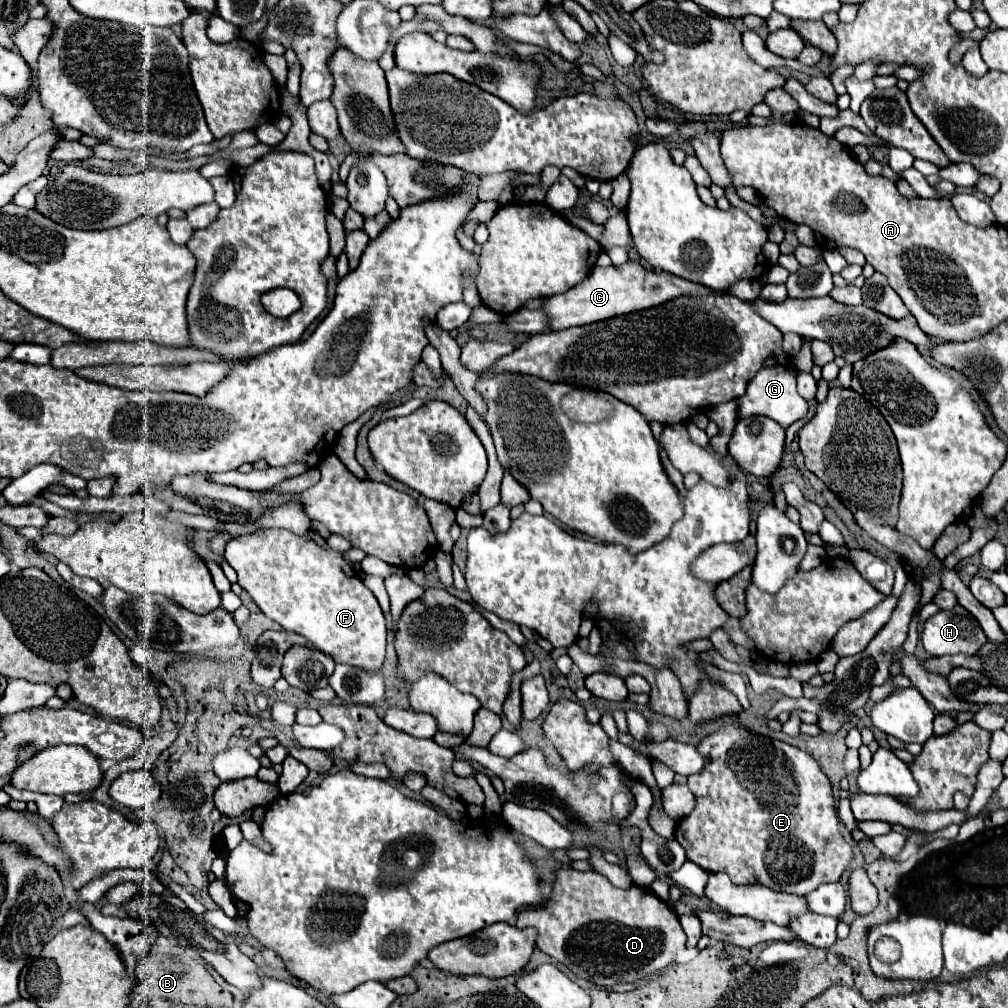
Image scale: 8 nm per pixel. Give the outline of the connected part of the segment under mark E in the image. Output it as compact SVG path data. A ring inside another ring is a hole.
M739 721L735 723L727 723L723 725L719 731L707 735L699 745L697 749L709 757L705 769L699 773L699 775L691 775L687 785L689 789L693 791L693 795L697 797L697 805L695 809L683 817L679 823L677 823L677 829L675 829L675 837L677 841L681 843L681 847L687 851L687 859L697 863L701 869L705 871L721 871L721 873L727 873L731 877L731 881L735 885L755 885L755 883L761 883L761 885L767 885L775 891L781 891L781 893L797 893L797 895L807 895L811 891L815 891L815 887L823 885L823 883L831 883L831 881L839 881L841 873L845 871L845 867L853 861L853 849L851 845L845 841L843 833L841 833L841 823L839 823L839 817L835 813L835 803L833 803L833 793L831 793L831 783L829 779L825 777L825 773L821 771L821 767L817 765L817 761L807 753L807 751L801 751L785 741L779 741L779 739L769 739L767 737L767 743L763 743L765 737L759 735L759 733L753 733L749 731L747 727L743 727Z

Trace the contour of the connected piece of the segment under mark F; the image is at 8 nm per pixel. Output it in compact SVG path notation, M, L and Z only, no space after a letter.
M261 529L251 535L241 535L231 539L225 547L227 563L237 571L239 585L251 595L257 607L283 629L303 635L315 649L331 655L337 663L355 665L367 671L381 667L385 659L385 615L375 599L375 595L363 585L353 567L345 557L333 551L327 541L319 539L315 533L295 535L287 529Z

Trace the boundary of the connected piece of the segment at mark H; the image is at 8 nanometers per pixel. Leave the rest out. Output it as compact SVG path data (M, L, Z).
M955 605L927 619L921 641L931 657L943 657L955 653L975 655L987 637L977 619L961 605Z

